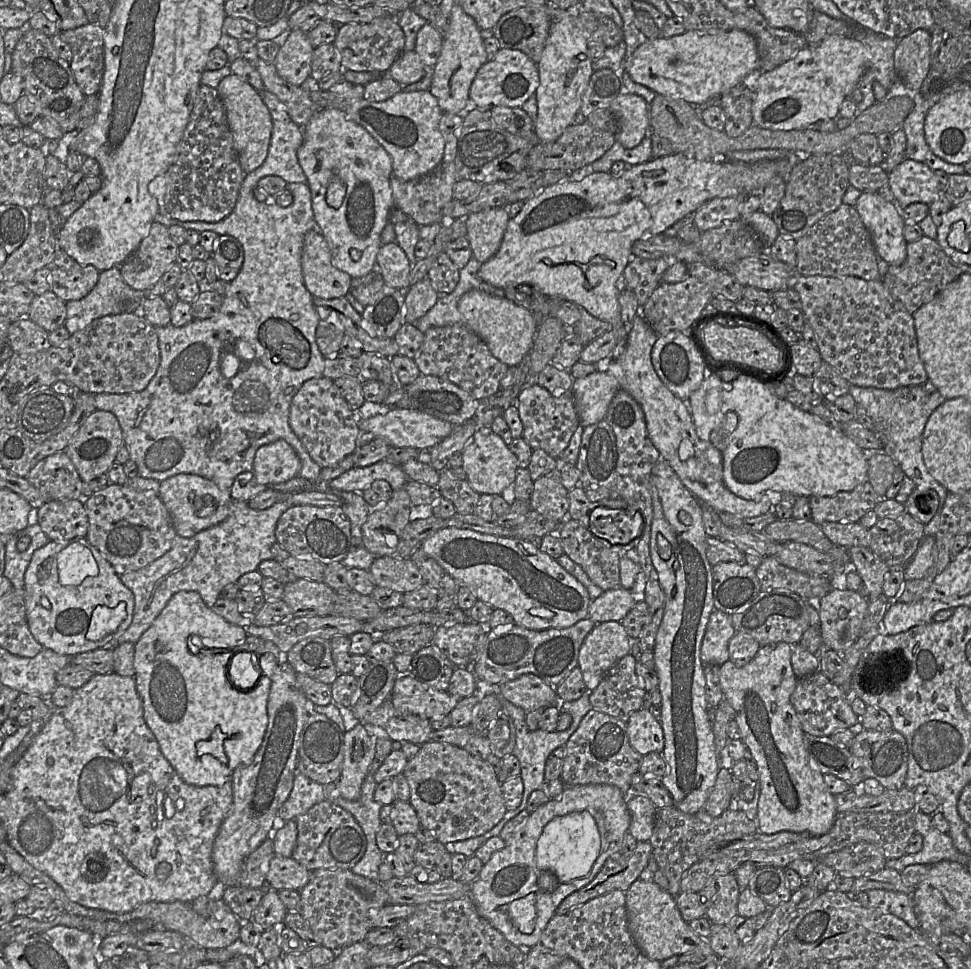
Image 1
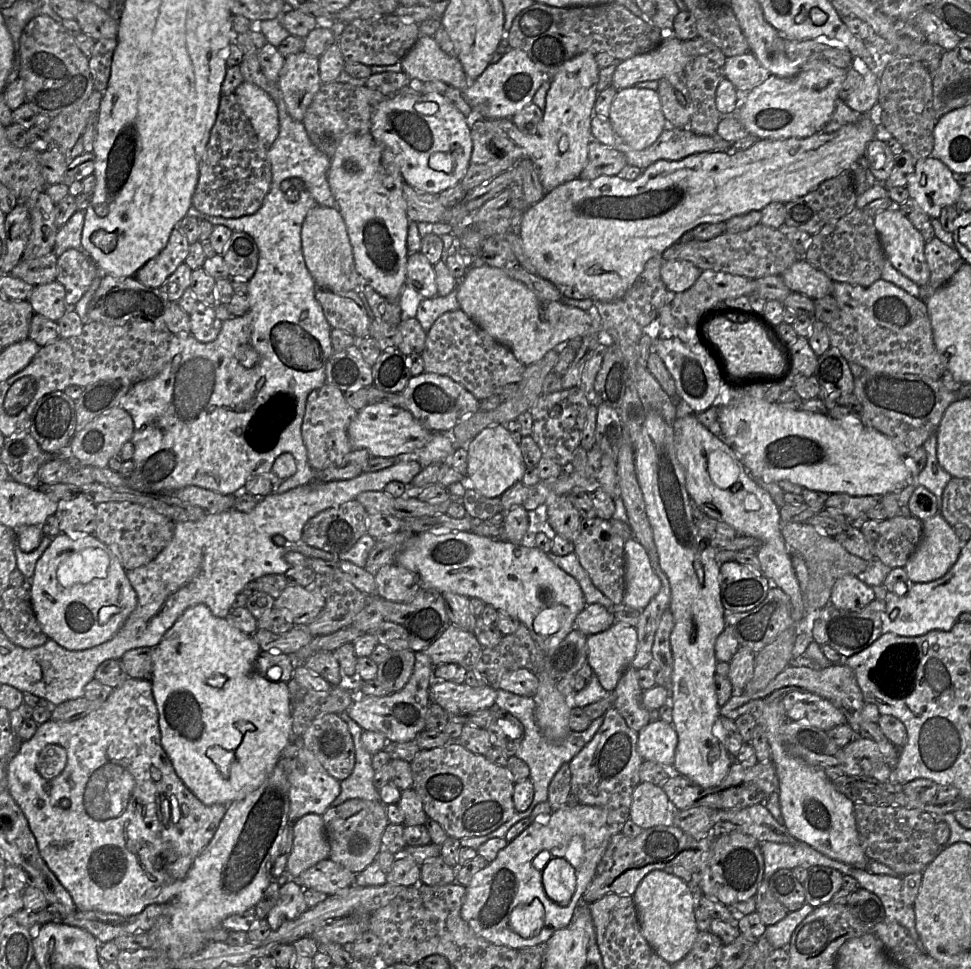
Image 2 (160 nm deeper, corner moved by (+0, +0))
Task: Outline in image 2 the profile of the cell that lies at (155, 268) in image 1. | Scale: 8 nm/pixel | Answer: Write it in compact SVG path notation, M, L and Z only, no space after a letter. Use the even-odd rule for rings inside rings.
M174 228L163 250L144 264L135 278L145 286L161 287L175 270L185 262L190 243L178 228Z

